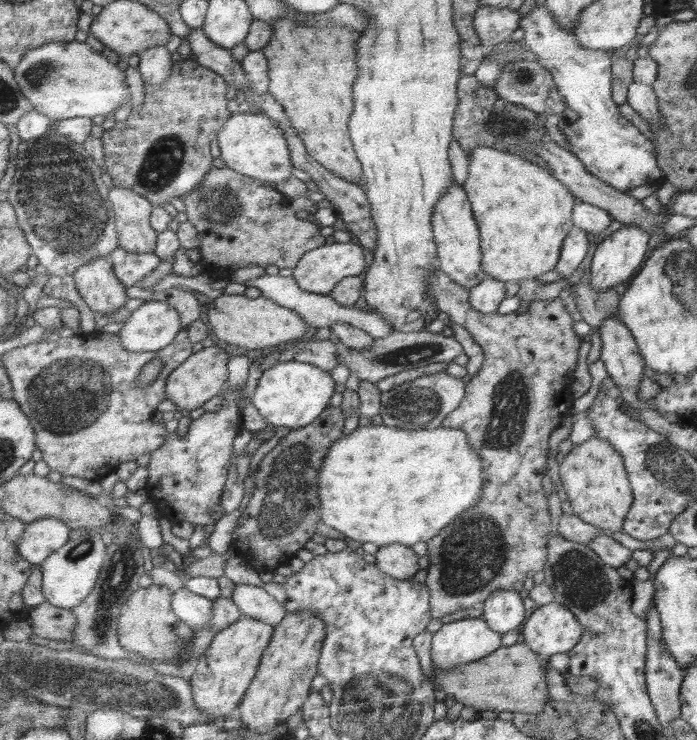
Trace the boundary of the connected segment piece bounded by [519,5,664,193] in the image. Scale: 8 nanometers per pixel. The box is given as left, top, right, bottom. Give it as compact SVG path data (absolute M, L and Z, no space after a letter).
M544 5L535 6L525 16L521 16L519 26L523 31L522 44L534 52L535 61L551 75L556 91L564 98L566 106L577 113L577 119L572 125L573 129L572 126L566 129L564 136L570 145L570 152L576 154L577 160L580 160L583 168L601 182L623 193L635 186L645 184L645 186L656 187L664 182L662 172L657 166L656 152L651 141L645 139L635 126L619 115L617 104L611 100L611 50L583 48L576 42L573 35L560 26L560 23L553 18L551 12Z

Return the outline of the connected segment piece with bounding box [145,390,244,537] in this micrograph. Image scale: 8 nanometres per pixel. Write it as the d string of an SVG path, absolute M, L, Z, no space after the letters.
M224 390L222 395L226 402L219 411L195 414L185 436L171 433L165 445L151 454L150 479L145 487L160 516L171 522L190 522L194 528L202 526L207 537L213 534L217 520L226 514L221 505L221 494L232 464L237 436L244 427L240 404L242 390Z

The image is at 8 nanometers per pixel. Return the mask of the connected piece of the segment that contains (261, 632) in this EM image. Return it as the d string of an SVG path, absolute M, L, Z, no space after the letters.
M241 615L238 622L228 626L225 630L218 632L213 642L208 646L200 658L196 661L190 671L190 683L192 684L193 700L200 706L200 709L207 713L212 722L220 723L229 718L235 708L240 708L240 704L248 693L248 688L252 685L253 679L258 675L260 662L274 635L274 626L262 620L257 620L249 615Z

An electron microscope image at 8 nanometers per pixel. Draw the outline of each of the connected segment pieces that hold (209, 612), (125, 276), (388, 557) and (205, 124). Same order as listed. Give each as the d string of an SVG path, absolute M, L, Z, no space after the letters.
M183 587L173 593L172 607L175 614L194 630L210 629L210 622L213 618L214 601L205 598L189 587Z
M117 247L111 254L116 275L126 288L140 284L149 274L159 266L156 253L133 254L124 248Z
M401 544L383 546L375 556L375 564L393 578L406 581L419 572L419 556L409 546Z
M193 53L174 62L171 78L161 88L144 85L142 108L101 137L104 166L113 184L142 194L154 205L169 203L175 196L183 199L203 184L213 168L209 144L234 114L227 110L227 88L225 78L202 66Z

